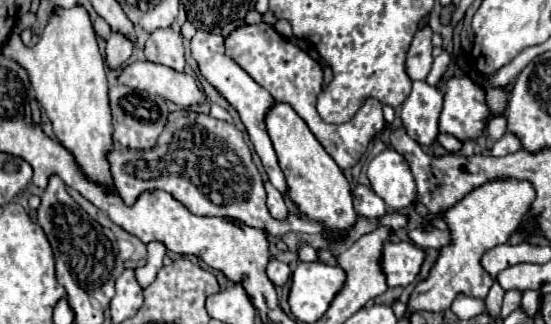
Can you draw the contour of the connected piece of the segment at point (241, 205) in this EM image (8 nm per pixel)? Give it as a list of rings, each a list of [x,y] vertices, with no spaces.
[[[175,111],[169,115],[169,123],[161,137],[165,137],[165,141],[159,141],[149,151],[115,149],[107,155],[117,193],[125,205],[133,205],[145,191],[161,189],[173,195],[193,215],[241,219],[251,227],[269,231],[273,237],[281,237],[289,231],[321,233],[325,229],[323,223],[313,223],[293,213],[289,213],[283,221],[271,217],[265,205],[267,195],[261,173],[251,161],[243,133],[235,125],[213,119],[209,115],[199,115],[195,111]]]

